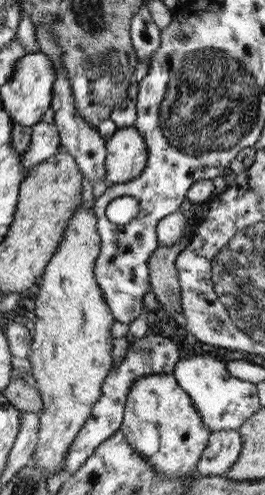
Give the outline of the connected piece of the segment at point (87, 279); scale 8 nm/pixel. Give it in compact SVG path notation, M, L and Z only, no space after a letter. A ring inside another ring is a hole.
M82 206L74 214L57 254L42 274L35 303L33 351L27 360L43 400L43 408L38 412L38 442L32 463L46 478L48 473L63 474L65 456L69 454L77 432L85 426L93 410L92 404L101 398L104 378L114 366L110 328L115 318L97 281L99 255L101 236L97 215L92 209Z

